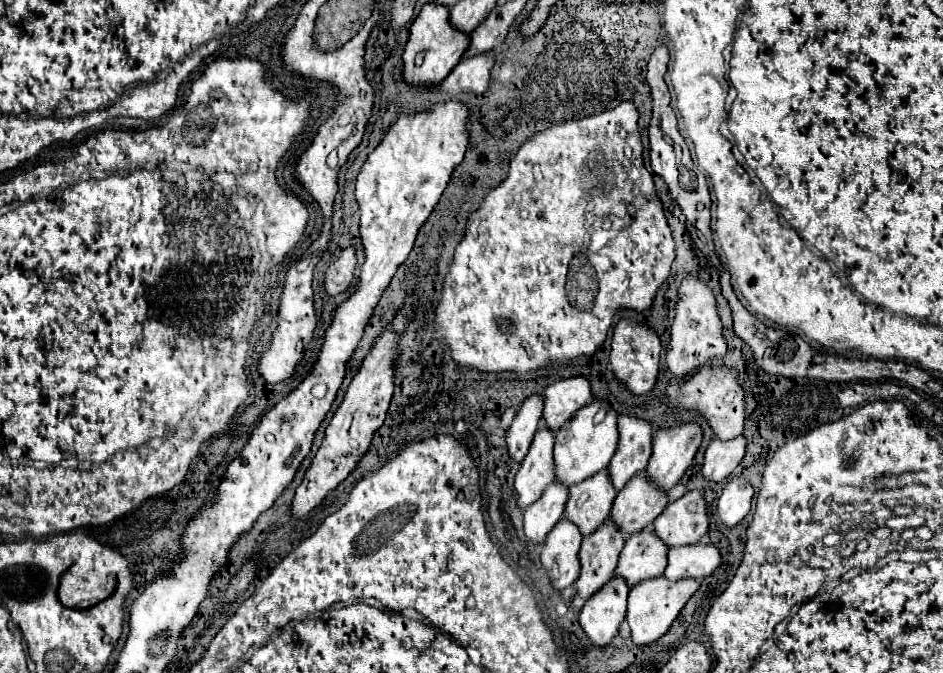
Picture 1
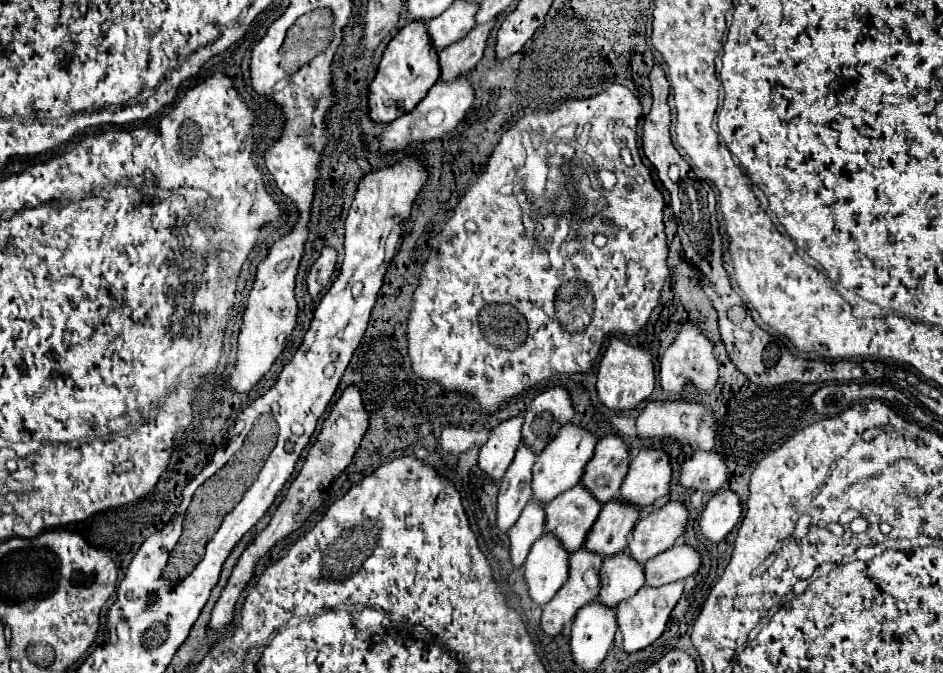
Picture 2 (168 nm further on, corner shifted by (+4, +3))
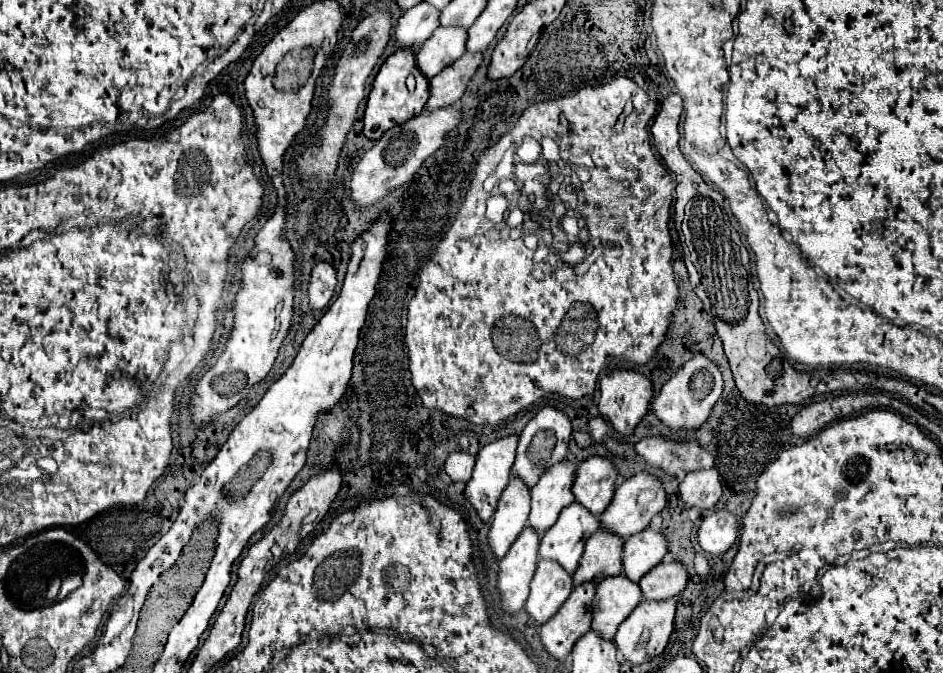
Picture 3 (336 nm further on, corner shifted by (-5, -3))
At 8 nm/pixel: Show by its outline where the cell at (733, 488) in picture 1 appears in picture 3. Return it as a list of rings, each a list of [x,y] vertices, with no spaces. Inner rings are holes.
[[[728,511],[708,515],[698,529],[698,545],[710,555],[726,553],[738,537],[736,517]]]

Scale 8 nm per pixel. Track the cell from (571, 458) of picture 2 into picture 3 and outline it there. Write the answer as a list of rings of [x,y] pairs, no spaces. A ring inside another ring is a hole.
[[[566,459],[562,465],[548,469],[532,487],[532,511],[528,517],[528,527],[534,527],[538,535],[546,533],[556,523],[560,511],[574,501],[574,497],[570,497],[570,481],[574,481],[576,467],[576,461]]]

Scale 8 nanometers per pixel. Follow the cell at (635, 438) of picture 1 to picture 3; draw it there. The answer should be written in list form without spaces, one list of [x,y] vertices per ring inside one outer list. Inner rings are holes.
[[[590,457],[582,461],[576,469],[572,483],[572,493],[576,503],[584,505],[588,511],[600,517],[602,511],[612,501],[616,477],[618,477],[616,467],[608,459]]]

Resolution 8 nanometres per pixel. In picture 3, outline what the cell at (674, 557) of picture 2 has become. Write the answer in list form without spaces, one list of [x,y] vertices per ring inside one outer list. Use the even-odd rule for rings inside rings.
[[[670,561],[660,563],[654,569],[650,569],[640,581],[640,591],[644,601],[664,601],[678,595],[688,581],[688,573],[682,563]]]

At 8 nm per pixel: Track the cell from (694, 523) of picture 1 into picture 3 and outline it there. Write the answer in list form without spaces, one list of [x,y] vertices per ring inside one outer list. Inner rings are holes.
[[[644,529],[634,537],[628,537],[622,547],[622,565],[624,575],[638,583],[642,575],[646,575],[652,567],[656,567],[666,555],[666,539],[660,531]]]

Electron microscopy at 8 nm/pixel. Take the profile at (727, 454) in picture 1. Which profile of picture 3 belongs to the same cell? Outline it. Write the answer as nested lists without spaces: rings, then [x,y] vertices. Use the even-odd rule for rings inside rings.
[[[706,469],[698,473],[688,473],[678,485],[678,495],[688,507],[696,507],[702,511],[712,509],[722,495],[718,471]]]

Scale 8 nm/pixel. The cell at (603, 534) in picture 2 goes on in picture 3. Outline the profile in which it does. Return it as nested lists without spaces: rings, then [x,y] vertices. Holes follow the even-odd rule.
[[[600,529],[586,541],[586,549],[578,569],[572,575],[572,583],[574,585],[582,585],[586,581],[600,583],[602,579],[620,573],[622,573],[622,541],[618,541],[618,537],[610,537],[610,533],[602,533]]]

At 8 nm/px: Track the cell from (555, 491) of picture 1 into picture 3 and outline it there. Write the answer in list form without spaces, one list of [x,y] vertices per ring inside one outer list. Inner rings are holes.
[[[524,529],[512,543],[506,557],[498,563],[496,589],[502,597],[502,609],[510,615],[518,613],[528,597],[530,581],[538,563],[538,541],[538,533]]]

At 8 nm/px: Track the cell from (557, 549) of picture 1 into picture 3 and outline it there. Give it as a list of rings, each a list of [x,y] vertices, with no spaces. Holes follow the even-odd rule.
[[[538,561],[538,569],[530,581],[530,597],[526,611],[534,619],[534,625],[546,623],[570,597],[570,573],[558,569],[554,561]]]

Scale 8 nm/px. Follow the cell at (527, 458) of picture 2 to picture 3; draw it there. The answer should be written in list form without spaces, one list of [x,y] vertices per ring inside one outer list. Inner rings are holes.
[[[512,477],[502,491],[496,513],[488,531],[488,545],[496,559],[502,559],[520,531],[526,527],[526,517],[530,513],[530,489]]]

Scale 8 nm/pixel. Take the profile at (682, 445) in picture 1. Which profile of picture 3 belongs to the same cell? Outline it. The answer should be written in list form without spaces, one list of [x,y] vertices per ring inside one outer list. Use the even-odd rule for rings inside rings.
[[[636,473],[634,477],[626,479],[616,491],[606,507],[606,511],[600,515],[600,527],[618,535],[618,537],[630,537],[640,531],[644,531],[654,515],[658,515],[666,507],[666,493],[662,489],[662,483],[650,475],[650,473]]]

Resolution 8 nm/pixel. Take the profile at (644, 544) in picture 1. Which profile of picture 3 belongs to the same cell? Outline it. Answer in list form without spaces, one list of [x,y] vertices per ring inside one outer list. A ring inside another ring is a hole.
[[[622,575],[606,577],[606,581],[598,583],[594,601],[590,605],[592,631],[596,631],[604,639],[612,639],[616,635],[618,625],[634,611],[638,603],[640,603],[638,583]]]

